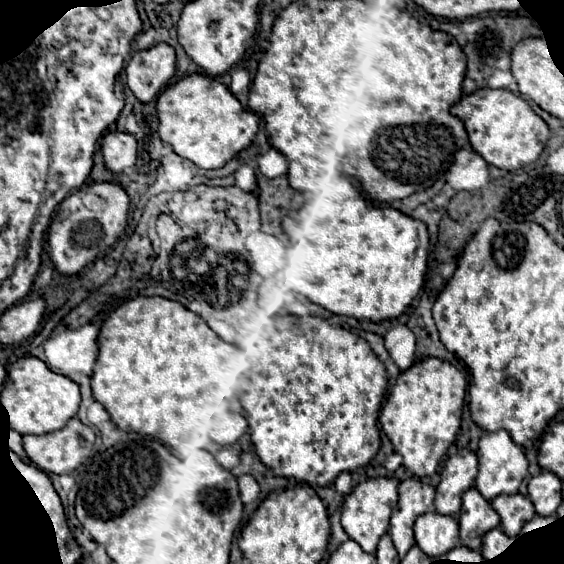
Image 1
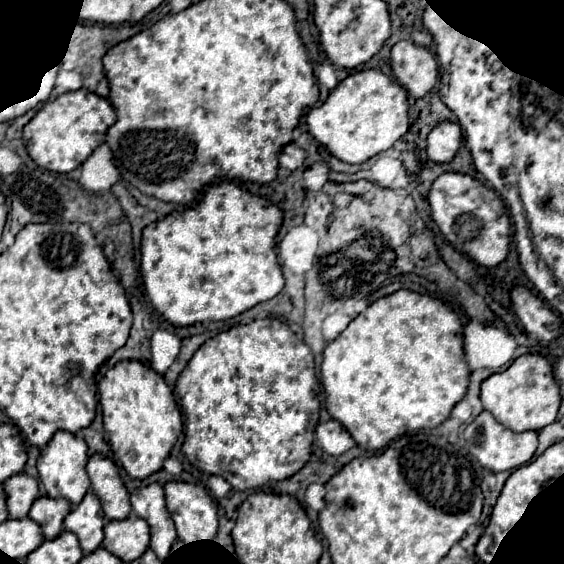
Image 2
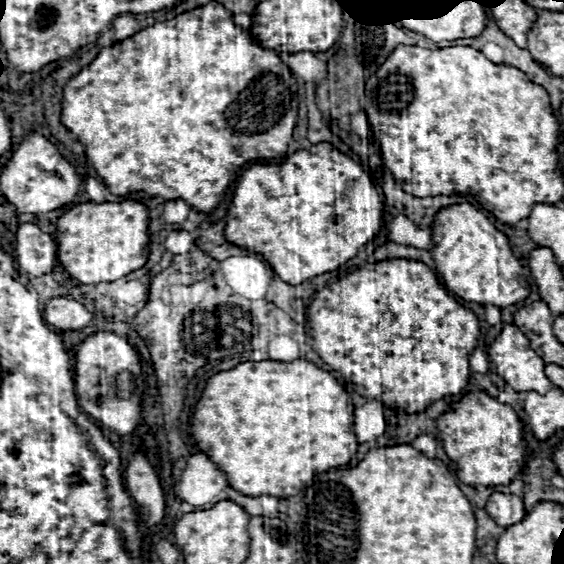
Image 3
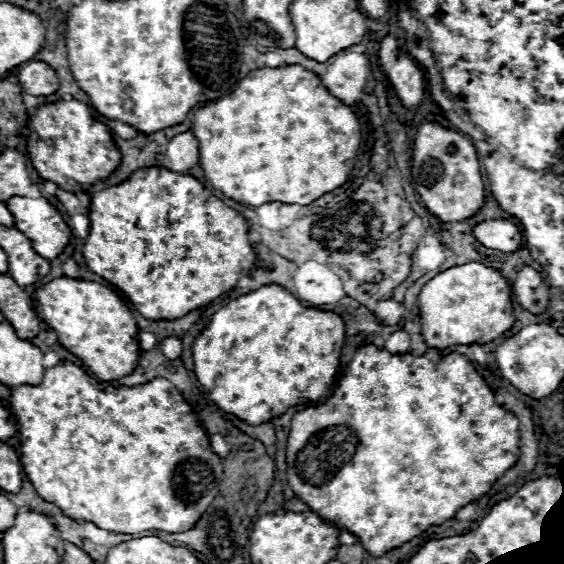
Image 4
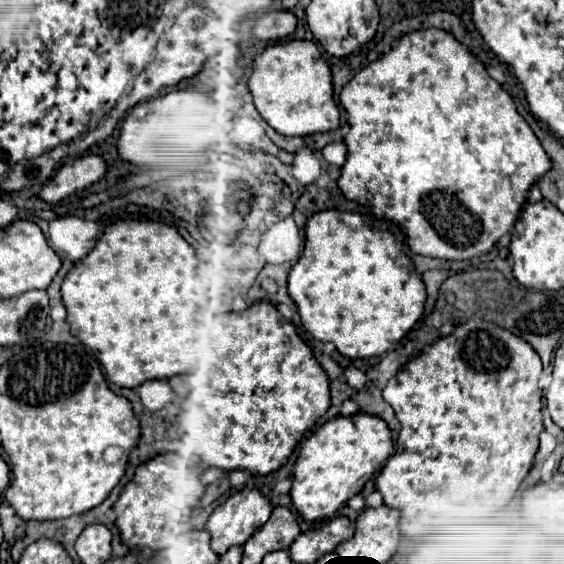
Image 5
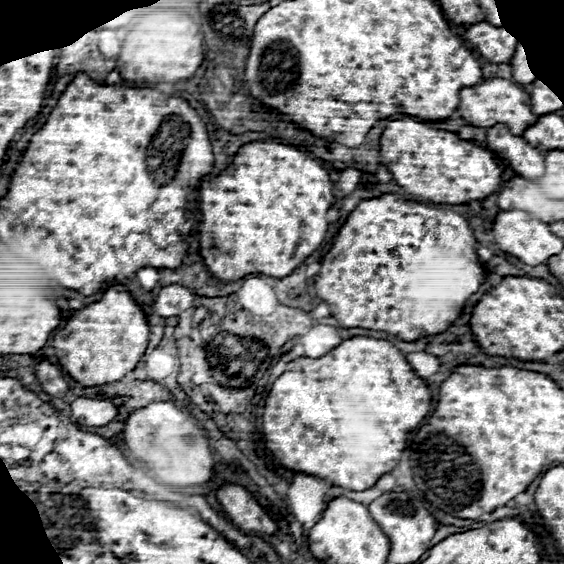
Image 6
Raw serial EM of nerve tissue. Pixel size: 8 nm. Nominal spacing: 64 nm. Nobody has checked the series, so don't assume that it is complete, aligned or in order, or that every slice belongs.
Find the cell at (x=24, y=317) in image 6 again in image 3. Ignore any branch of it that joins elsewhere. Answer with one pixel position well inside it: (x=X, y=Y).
(x=37, y=179)

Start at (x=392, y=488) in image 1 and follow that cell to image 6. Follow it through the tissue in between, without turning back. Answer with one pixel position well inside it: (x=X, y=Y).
(x=516, y=232)

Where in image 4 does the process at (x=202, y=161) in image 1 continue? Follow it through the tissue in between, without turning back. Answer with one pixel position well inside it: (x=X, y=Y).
(x=468, y=304)

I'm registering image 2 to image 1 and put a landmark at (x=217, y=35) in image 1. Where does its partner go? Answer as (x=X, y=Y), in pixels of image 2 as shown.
(x=348, y=30)

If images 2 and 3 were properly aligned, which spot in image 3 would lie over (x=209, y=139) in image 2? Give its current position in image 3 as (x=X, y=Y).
(x=217, y=136)

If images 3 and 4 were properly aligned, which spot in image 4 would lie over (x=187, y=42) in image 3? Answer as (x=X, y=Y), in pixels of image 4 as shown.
(x=400, y=512)

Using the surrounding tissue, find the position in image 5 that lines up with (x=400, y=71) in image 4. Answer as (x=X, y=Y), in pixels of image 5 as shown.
(x=63, y=184)

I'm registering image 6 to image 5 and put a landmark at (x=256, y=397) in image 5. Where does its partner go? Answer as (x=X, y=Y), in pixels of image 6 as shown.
(x=405, y=262)

